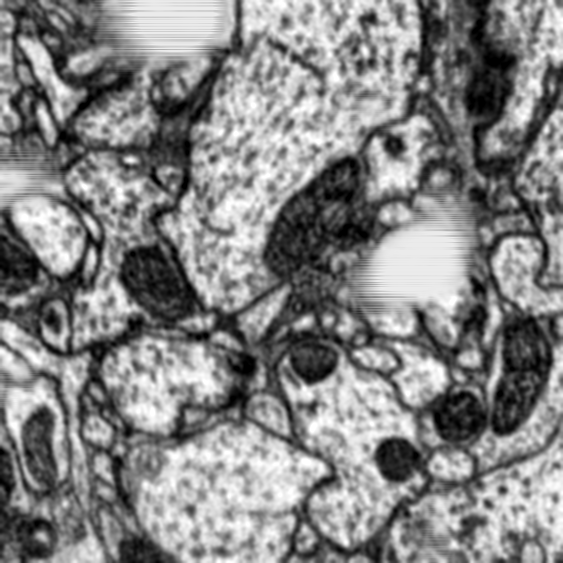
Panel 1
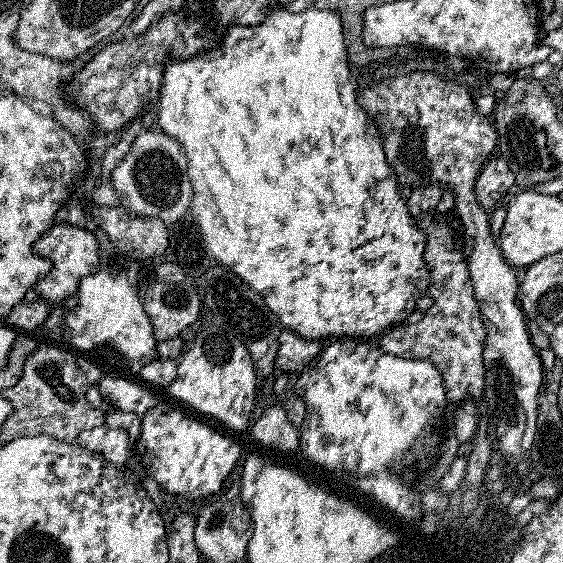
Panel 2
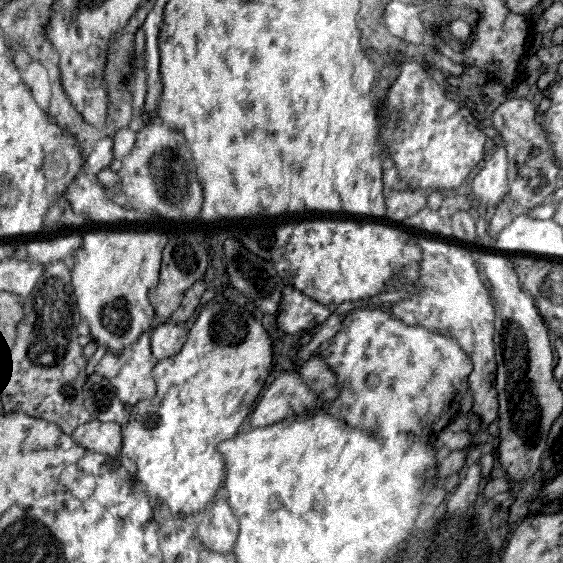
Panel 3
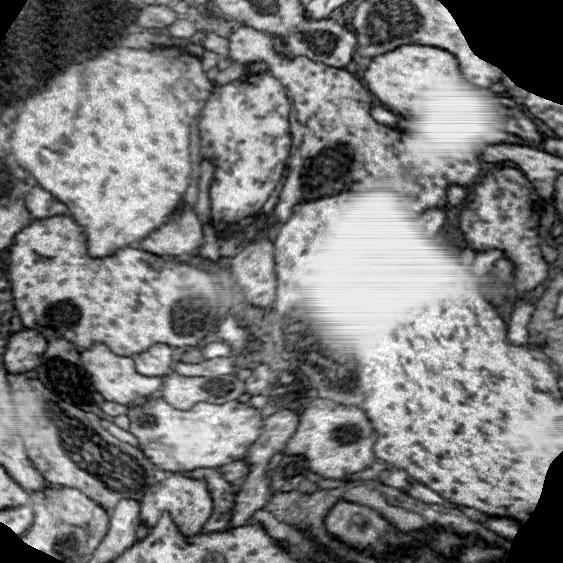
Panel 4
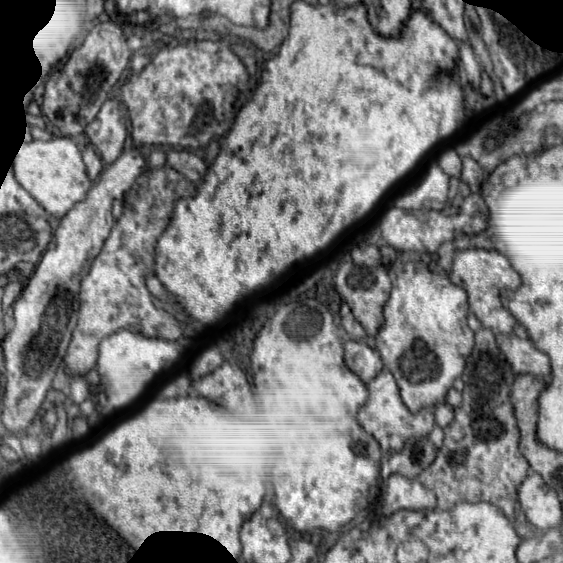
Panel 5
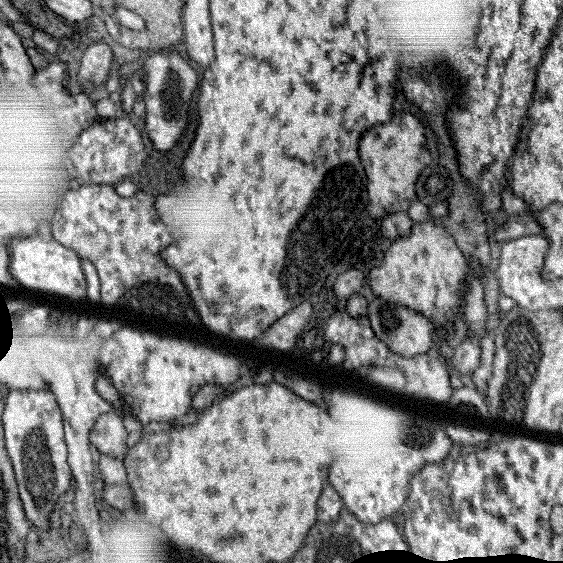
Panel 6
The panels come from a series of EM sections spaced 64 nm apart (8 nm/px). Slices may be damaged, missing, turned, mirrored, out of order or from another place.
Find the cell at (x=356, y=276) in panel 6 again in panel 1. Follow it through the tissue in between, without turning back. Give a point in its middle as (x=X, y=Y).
(x=344, y=260)

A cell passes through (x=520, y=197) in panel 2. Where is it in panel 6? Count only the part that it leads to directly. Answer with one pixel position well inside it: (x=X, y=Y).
(x=54, y=278)

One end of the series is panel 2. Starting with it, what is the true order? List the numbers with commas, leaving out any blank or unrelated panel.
2, 5, 3, 4, 1, 6

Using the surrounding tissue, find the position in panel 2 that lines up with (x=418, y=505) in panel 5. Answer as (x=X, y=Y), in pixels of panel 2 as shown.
(x=94, y=445)

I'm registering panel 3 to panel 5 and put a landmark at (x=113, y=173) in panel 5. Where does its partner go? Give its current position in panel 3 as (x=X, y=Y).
(x=475, y=233)

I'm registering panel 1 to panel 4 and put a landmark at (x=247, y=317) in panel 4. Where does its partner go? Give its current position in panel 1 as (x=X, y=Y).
(x=292, y=307)

